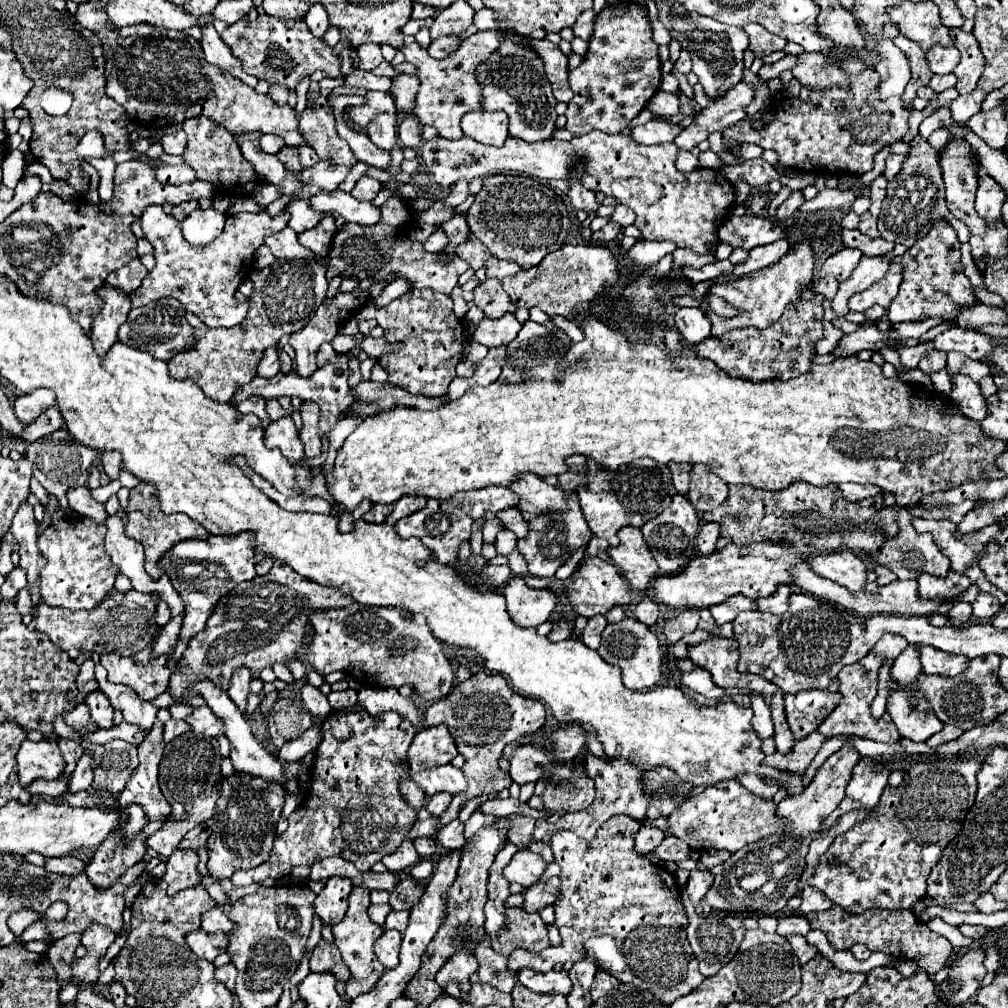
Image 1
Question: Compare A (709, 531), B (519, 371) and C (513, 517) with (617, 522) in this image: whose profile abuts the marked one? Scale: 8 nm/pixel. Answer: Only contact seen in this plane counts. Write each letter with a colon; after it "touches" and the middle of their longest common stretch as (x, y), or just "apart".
A: apart
B: apart
C: apart

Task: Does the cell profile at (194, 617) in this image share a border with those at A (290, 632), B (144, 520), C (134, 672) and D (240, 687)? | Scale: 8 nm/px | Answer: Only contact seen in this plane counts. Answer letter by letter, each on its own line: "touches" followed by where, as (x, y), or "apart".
A: touches (209, 616)
B: touches (173, 546)
C: touches (166, 666)
D: apart

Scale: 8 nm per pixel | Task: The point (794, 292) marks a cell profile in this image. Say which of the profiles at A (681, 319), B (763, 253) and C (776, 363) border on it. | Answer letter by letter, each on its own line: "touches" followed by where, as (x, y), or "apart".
A: touches (709, 319)
B: touches (766, 267)
C: touches (755, 327)

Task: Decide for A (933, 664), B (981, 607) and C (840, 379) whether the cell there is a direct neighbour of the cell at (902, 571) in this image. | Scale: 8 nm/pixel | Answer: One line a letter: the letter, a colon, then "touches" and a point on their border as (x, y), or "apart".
A: apart
B: apart
C: touches (902, 507)

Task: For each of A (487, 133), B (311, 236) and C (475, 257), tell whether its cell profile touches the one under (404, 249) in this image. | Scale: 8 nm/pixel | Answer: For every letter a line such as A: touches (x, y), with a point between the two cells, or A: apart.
A: apart
B: touches (333, 237)
C: touches (463, 259)

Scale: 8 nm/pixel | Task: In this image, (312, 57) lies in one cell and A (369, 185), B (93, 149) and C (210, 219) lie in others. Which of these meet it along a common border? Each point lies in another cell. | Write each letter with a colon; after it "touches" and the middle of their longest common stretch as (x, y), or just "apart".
A: apart
B: apart
C: apart

